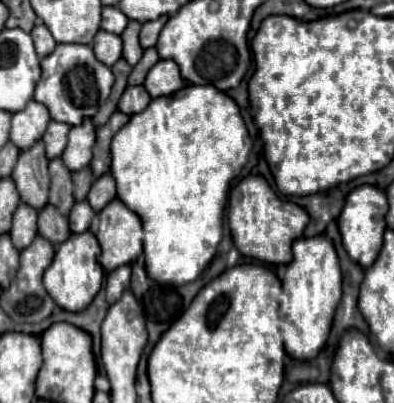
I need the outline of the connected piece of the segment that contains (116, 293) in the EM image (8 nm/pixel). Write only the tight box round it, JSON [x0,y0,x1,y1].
[106,265,130,303]

